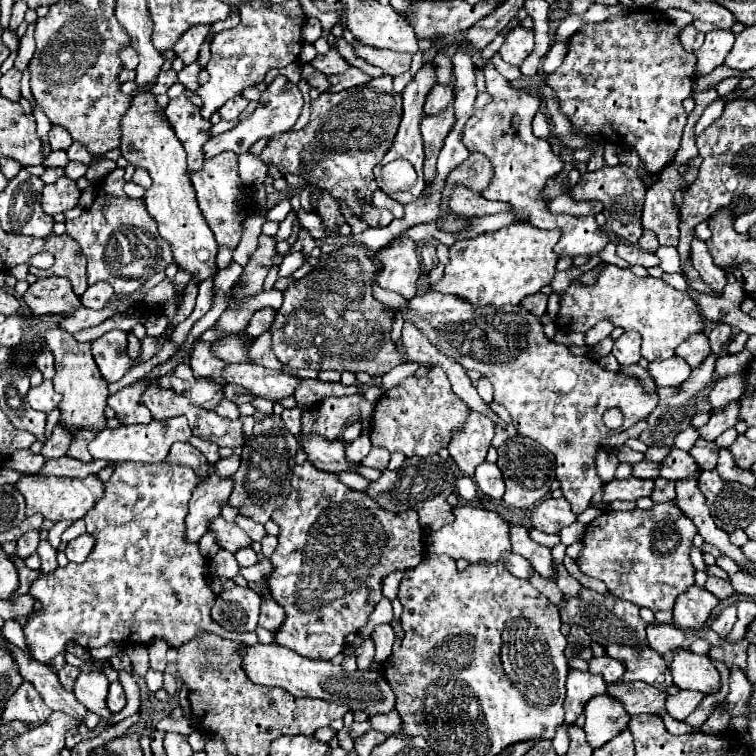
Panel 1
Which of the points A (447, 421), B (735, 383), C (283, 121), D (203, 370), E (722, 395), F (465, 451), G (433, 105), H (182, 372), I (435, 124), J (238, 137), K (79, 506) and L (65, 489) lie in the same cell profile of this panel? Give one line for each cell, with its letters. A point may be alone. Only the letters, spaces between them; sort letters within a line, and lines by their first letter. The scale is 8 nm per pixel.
A
B E
C J
D
F
G
H
I
K L

